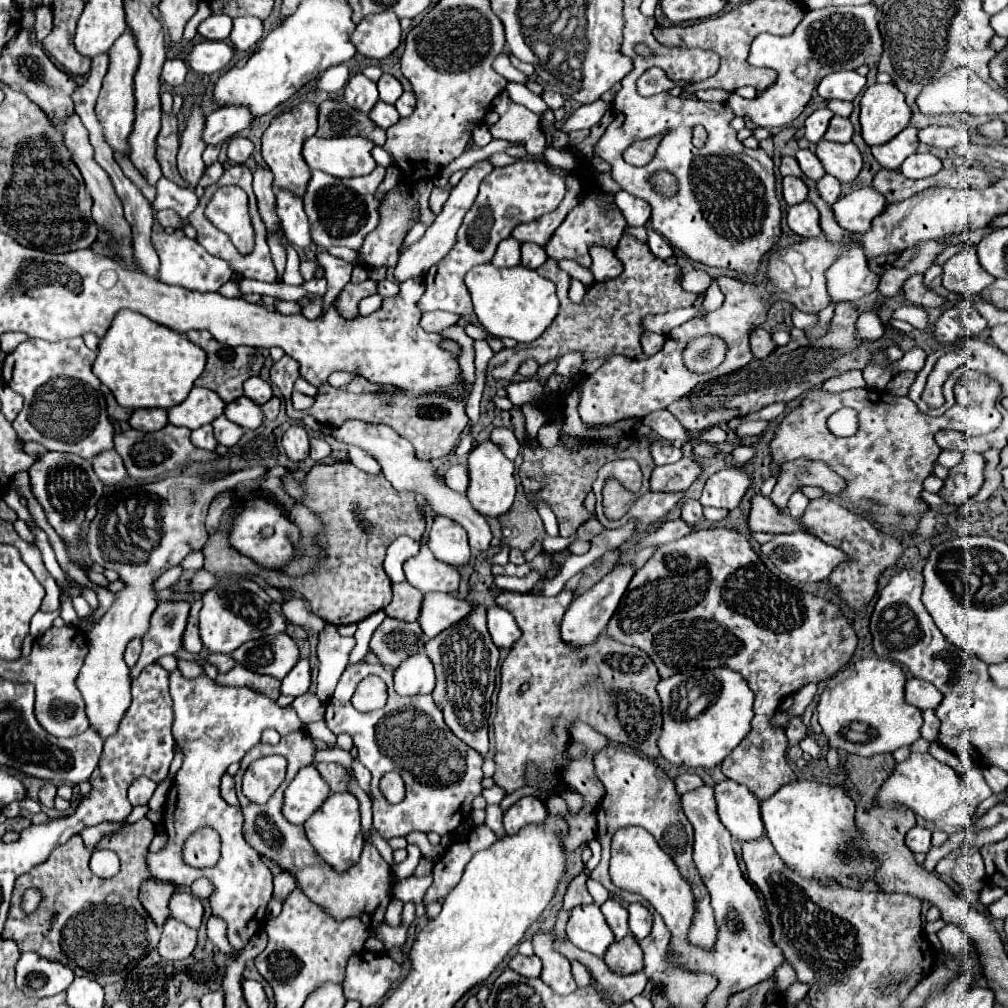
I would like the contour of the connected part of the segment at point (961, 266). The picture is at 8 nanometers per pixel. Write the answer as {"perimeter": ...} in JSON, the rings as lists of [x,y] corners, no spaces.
{"perimeter":[[[962,249],[958,255],[950,257],[944,263],[942,273],[942,285],[948,291],[956,291],[960,295],[976,295],[982,293],[988,285],[992,285],[996,279],[990,277],[982,265],[978,265],[976,249]]]}

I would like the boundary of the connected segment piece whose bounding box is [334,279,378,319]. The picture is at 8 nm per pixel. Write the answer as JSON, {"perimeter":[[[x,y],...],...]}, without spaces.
{"perimeter":[[[372,279],[360,283],[360,285],[354,285],[354,283],[348,283],[336,297],[334,305],[338,309],[338,313],[344,317],[344,319],[354,319],[358,317],[358,303],[360,299],[368,297],[368,295],[374,295],[376,293],[376,283]]]}

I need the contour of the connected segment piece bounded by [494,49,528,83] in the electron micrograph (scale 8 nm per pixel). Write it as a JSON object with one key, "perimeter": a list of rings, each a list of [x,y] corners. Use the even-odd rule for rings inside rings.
{"perimeter":[[[504,49],[504,51],[494,59],[494,69],[496,69],[500,75],[504,75],[508,81],[526,83],[526,81],[528,81],[528,79],[526,79],[526,75],[524,75],[522,71],[518,71],[518,69],[510,63],[508,55],[510,55],[510,51],[508,51],[508,49]]]}

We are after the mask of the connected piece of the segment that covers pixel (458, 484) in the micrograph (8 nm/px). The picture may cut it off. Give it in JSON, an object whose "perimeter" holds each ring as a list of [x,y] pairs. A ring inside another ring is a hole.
{"perimeter":[[[460,463],[452,465],[452,467],[446,471],[444,481],[446,481],[446,485],[448,485],[450,489],[464,493],[464,491],[468,489],[468,467],[466,467],[466,465],[460,465]]]}

